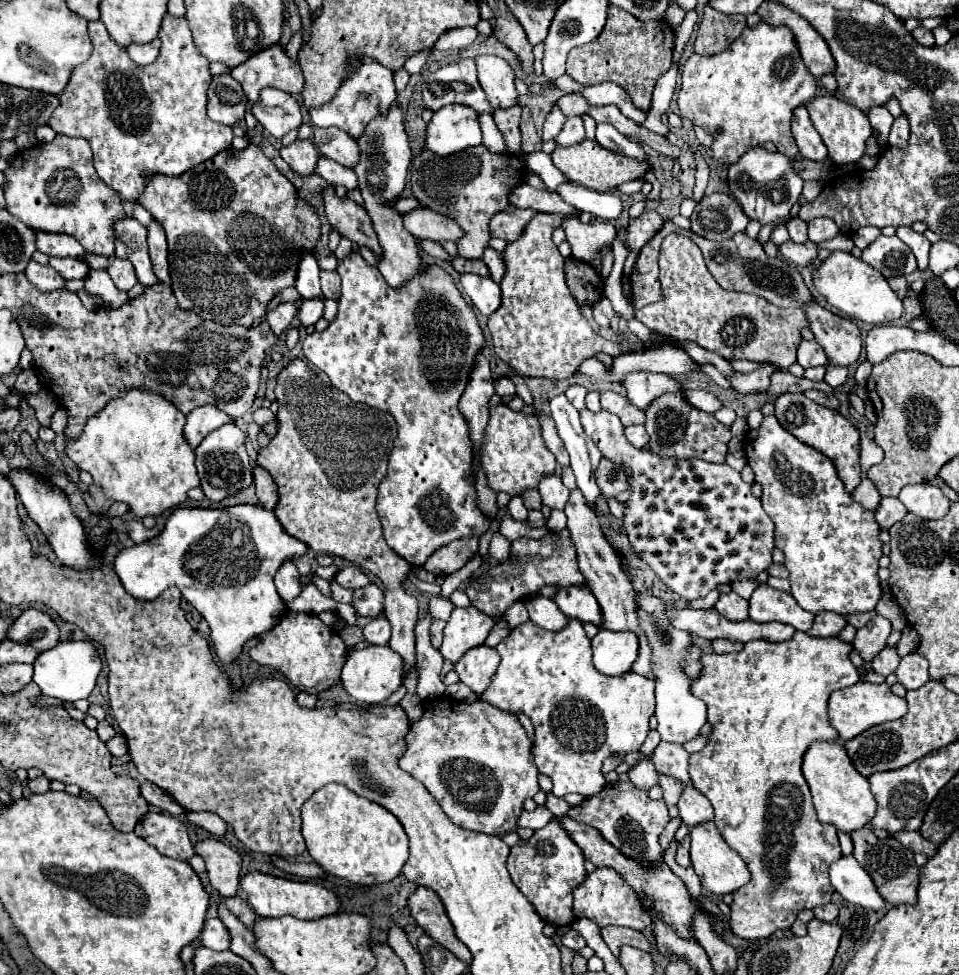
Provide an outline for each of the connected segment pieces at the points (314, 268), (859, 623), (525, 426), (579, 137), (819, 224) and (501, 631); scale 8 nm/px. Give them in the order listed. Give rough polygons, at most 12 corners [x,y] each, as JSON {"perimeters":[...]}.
{"perimeters":[[[304,252],[296,270],[302,298],[322,296],[314,254]],[[854,612],[844,618],[848,624],[852,622],[854,628],[866,626],[874,614],[872,612]],[[490,408],[480,458],[488,484],[536,488],[556,458],[538,416]],[[580,116],[568,118],[556,142],[572,146],[586,138]],[[830,218],[808,222],[808,240],[824,242],[838,234]],[[502,620],[486,638],[484,644],[494,648],[510,632]]]}

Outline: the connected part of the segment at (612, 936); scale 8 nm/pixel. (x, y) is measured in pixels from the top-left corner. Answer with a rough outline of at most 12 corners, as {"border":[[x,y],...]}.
{"border":[[602,928],[602,938],[618,958],[630,944],[654,952],[652,942],[632,928]]}

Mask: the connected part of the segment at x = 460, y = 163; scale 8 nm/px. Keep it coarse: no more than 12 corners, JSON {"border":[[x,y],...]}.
{"border":[[484,144],[410,168],[414,198],[464,230],[458,254],[482,258],[488,220],[528,170]]}

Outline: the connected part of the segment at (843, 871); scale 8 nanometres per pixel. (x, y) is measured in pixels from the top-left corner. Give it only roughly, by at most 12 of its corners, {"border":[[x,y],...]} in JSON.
{"border":[[842,856],[830,866],[836,892],[862,908],[882,912],[884,898],[856,862]]}

